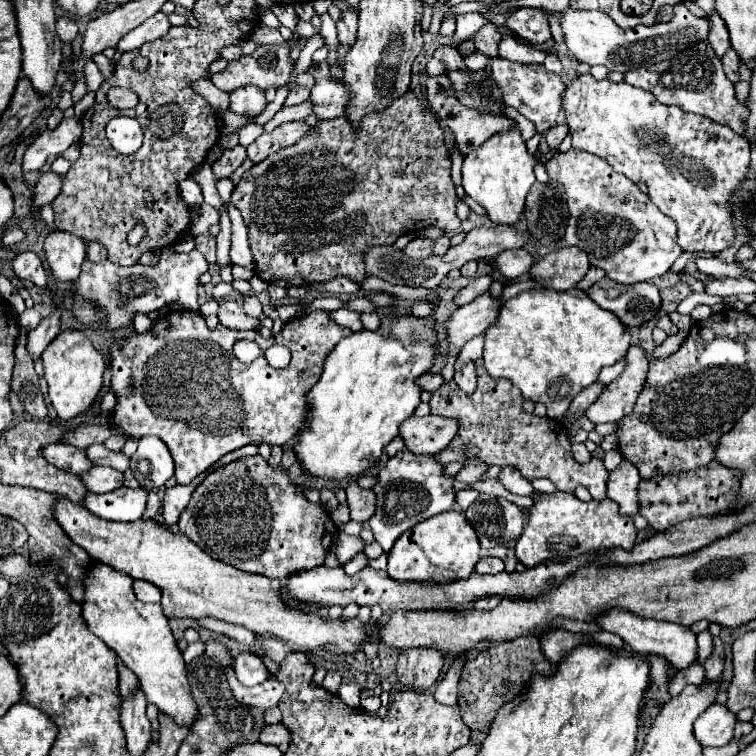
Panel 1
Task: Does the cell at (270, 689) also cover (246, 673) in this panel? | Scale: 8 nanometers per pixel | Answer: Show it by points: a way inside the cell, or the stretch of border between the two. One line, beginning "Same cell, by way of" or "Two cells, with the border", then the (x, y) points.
Two cells, with the border (232, 667), (234, 668), (237, 680), (239, 680), (239, 682), (246, 687), (253, 687), (257, 686), (257, 684), (262, 684), (271, 676)

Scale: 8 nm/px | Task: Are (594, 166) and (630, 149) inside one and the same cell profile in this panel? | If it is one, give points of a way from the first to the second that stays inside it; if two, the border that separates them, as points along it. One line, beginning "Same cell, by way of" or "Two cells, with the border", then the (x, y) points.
Two cells, with the border (573, 147), (577, 150), (584, 150), (585, 152), (600, 156), (613, 167), (615, 172), (625, 175), (629, 180), (637, 184)

